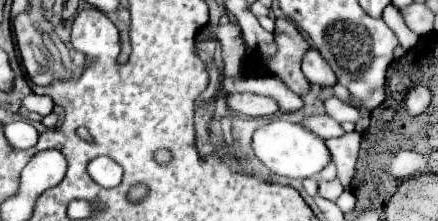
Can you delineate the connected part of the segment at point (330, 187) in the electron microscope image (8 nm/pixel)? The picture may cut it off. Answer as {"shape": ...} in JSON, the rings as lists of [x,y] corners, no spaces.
{"shape":[[[318,178],[318,182],[320,182],[320,188],[318,188],[318,196],[326,198],[326,200],[332,200],[332,202],[336,202],[336,200],[338,200],[338,196],[344,192],[344,188],[342,188],[342,184],[338,184],[338,180],[332,180],[332,182],[324,182],[322,178]]]}

